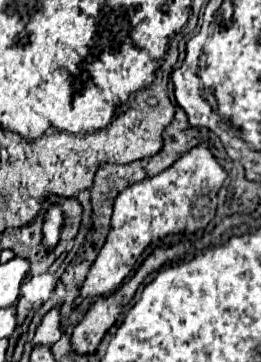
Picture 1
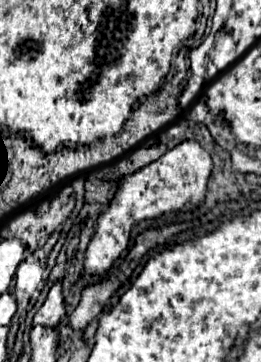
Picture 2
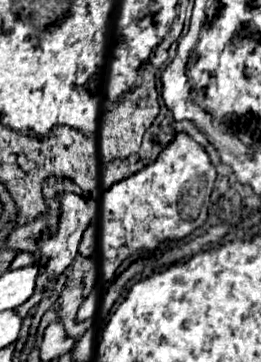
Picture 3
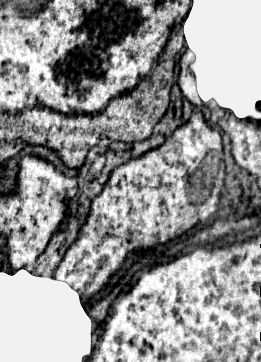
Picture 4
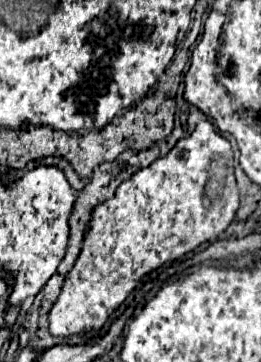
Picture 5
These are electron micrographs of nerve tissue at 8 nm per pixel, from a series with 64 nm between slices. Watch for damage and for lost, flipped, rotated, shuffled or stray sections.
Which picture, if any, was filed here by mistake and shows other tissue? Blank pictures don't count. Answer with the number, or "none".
none

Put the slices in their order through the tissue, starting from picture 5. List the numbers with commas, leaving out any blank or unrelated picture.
5, 4, 3, 1, 2

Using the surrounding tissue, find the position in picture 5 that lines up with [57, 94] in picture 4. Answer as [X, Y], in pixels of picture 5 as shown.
[62, 112]

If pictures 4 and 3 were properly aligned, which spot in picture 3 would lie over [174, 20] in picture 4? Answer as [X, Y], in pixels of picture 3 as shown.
[163, 33]

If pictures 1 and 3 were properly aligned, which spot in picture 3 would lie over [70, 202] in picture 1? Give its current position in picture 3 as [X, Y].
[87, 203]

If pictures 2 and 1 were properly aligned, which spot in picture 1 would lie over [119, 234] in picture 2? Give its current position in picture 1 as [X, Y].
[130, 247]

